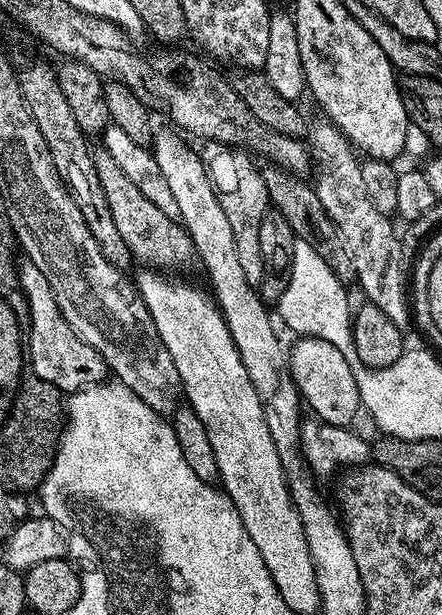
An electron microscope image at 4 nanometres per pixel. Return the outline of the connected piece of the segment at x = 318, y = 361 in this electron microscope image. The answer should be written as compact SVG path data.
M300 336L295 341L296 343L290 346L288 367L303 405L307 409L309 406L321 423L351 427L356 421L356 415L361 413L362 407L358 384L354 380L350 364L346 364L346 356L342 356L342 352L338 352L338 348L334 348L334 344L326 340Z

